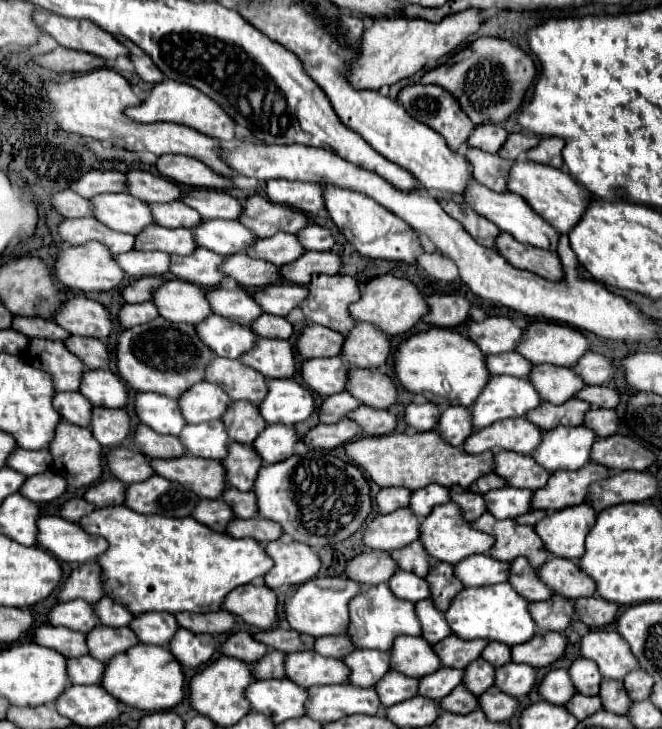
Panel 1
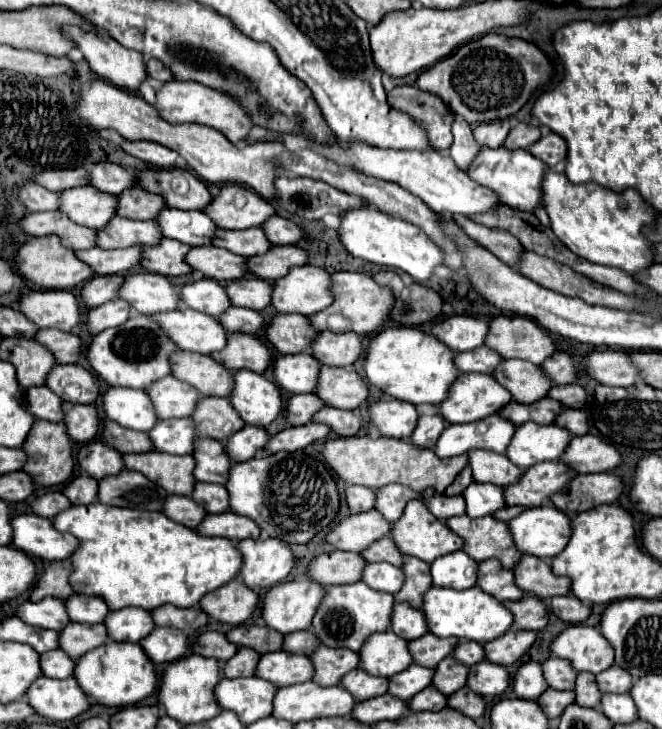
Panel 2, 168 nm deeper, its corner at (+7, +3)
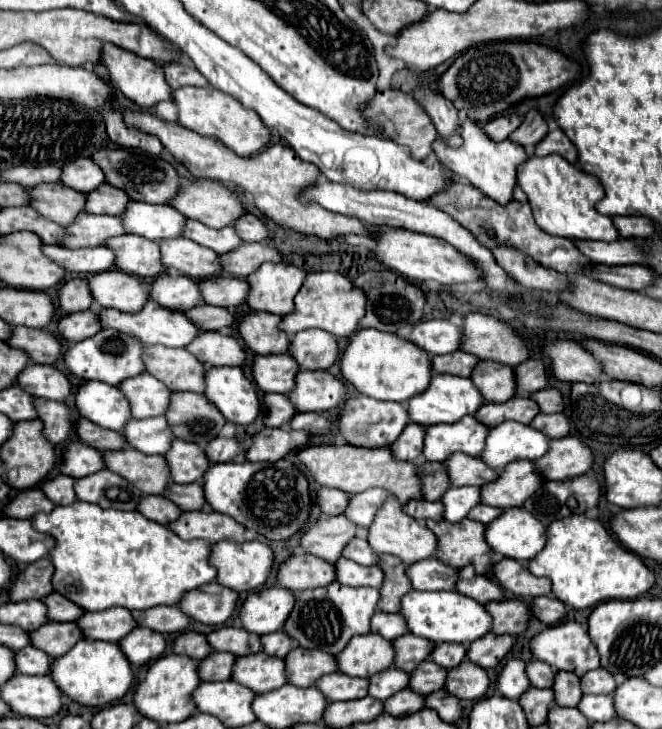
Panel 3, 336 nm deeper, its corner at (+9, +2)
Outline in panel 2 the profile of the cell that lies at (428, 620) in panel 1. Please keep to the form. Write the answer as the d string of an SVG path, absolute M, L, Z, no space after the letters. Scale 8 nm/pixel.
M407 602L395 604L395 612L391 620L393 620L391 630L405 640L415 640L427 634L427 620L423 618L423 612L415 610L413 606L407 606Z

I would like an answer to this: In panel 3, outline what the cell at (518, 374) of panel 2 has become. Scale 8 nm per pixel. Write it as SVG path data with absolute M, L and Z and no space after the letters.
M479 361L473 369L473 385L485 395L485 401L503 403L515 395L515 375L509 365L495 361Z

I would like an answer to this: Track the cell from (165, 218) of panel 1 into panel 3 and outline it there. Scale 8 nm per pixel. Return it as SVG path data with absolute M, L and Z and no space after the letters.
M109 183L97 187L97 191L91 191L89 195L85 195L85 199L85 211L97 215L121 215L125 211L125 205L129 203L125 191Z

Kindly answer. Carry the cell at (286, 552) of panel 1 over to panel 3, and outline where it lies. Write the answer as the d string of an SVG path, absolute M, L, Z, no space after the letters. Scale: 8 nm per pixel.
M221 541L211 545L209 563L217 569L217 583L243 593L267 581L273 565L273 551L261 541Z

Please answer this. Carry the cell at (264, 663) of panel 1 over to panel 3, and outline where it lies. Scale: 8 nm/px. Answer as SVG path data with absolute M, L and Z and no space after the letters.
M211 651L207 659L199 663L199 679L201 681L227 681L231 677L231 667L235 663L235 655Z

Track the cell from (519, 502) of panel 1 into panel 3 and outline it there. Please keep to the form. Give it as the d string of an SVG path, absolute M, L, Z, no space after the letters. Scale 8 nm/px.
M449 487L439 501L443 503L443 519L457 523L479 505L479 487Z

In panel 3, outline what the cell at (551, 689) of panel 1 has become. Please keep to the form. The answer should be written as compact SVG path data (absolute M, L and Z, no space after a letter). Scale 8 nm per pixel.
M509 659L499 671L497 681L495 681L495 689L503 697L509 697L509 699L519 699L523 691L527 691L529 687L531 685L525 675L525 663L519 659Z

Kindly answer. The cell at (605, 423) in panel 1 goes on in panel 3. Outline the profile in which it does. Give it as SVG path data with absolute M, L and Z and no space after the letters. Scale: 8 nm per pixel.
M539 413L533 423L529 423L533 429L541 431L543 435L549 435L549 439L561 439L569 433L569 421L563 413L555 413L555 415L545 415Z

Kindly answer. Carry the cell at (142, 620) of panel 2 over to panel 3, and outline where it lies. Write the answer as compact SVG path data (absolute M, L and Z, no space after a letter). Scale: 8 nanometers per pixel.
M123 607L85 613L85 617L79 617L75 623L77 627L81 627L85 639L99 639L113 643L117 643L123 635L127 635L133 627L137 627L131 617L131 611Z

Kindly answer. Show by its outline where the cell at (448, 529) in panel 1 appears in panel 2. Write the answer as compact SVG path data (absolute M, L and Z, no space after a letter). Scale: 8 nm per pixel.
M411 500L411 502L407 504L403 516L393 524L391 534L393 534L393 540L395 540L397 548L399 548L403 554L415 556L415 558L419 558L419 560L423 560L423 562L429 562L429 564L431 564L435 558L439 558L439 556L451 554L451 552L455 552L455 550L461 550L463 544L465 544L459 536L455 536L455 532L449 530L449 526L447 526L445 522L437 520L437 518L429 512L429 508L425 506L423 500Z

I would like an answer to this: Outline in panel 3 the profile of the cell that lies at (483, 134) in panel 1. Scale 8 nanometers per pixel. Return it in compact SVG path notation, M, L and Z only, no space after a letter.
M515 113L513 115L499 115L491 121L487 121L483 129L493 141L503 141L519 127L519 123L521 123L521 117Z

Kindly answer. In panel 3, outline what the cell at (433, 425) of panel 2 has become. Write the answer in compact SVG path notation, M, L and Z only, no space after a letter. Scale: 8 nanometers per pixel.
M409 423L405 427L405 431L397 437L397 443L389 445L393 459L417 461L421 457L421 449L423 449L423 437L425 437L425 427L421 427L417 423Z

